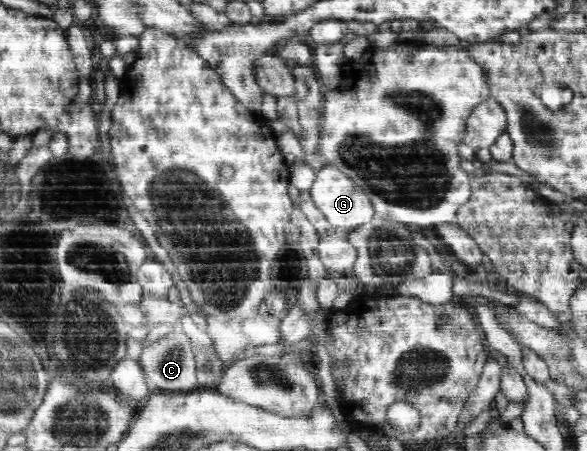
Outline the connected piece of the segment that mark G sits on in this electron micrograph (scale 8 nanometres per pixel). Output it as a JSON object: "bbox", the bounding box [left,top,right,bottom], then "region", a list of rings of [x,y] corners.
{"bbox":[309,165,375,233],"region":[[[326,165],[317,170],[309,192],[316,208],[320,208],[320,212],[334,230],[347,233],[373,221],[375,210],[372,208],[371,199],[347,174],[334,165]]]}

